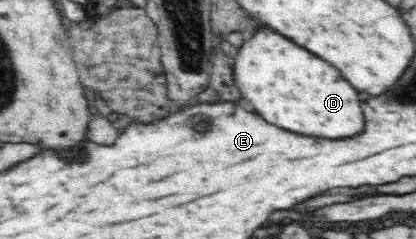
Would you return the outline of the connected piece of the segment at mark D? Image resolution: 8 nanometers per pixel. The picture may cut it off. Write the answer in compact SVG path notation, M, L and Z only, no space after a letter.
M266 25L255 30L252 37L244 41L232 54L232 75L240 93L250 101L253 110L265 121L284 130L316 138L344 139L354 137L364 129L364 114L357 89L330 63L316 59L311 51L300 47L291 39L269 29Z

